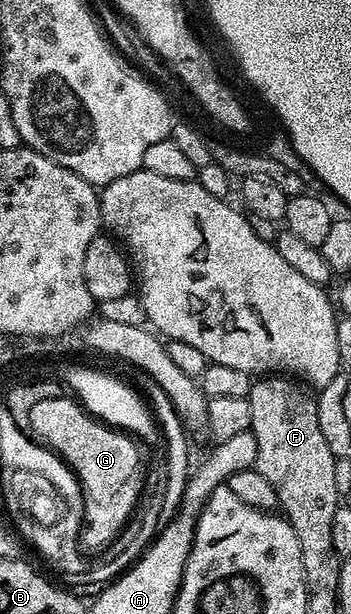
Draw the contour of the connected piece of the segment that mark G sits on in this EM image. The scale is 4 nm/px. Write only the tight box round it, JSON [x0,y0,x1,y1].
[30,396,141,555]

